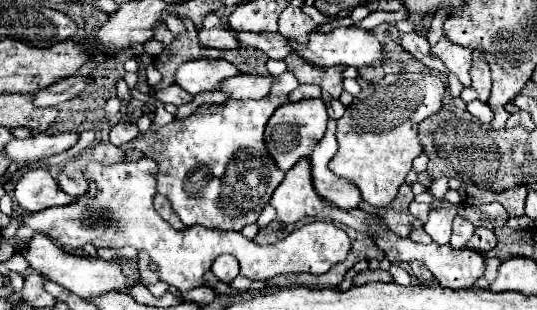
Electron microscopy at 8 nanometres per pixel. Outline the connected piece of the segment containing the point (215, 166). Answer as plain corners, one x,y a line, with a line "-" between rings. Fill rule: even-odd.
283,72
275,78
275,88
263,100
227,100
217,106
203,104
193,116
173,120
159,128
157,134
147,132
145,136
137,136
127,142
125,148
141,150
159,164
157,192
171,202
173,212
187,228
201,224
205,228
239,232
243,226
257,222
261,210
285,176
271,156
267,156
263,132
271,114
281,104
289,102
287,94
293,88
295,76
291,76
291,72
-
213,178
223,178
223,186
211,184
-
225,178
235,178
235,188
229,188
-
173,192
177,196
177,204
173,204

